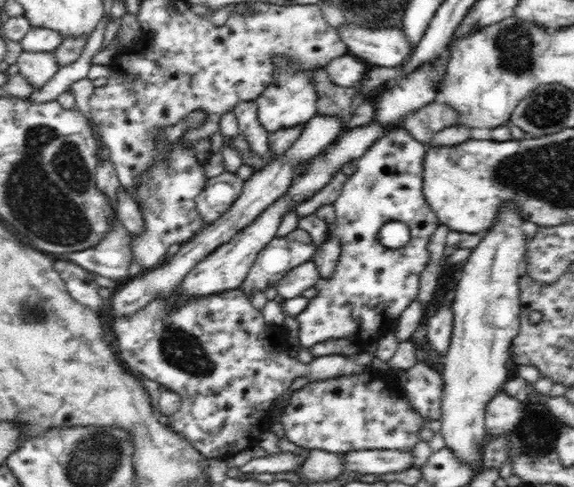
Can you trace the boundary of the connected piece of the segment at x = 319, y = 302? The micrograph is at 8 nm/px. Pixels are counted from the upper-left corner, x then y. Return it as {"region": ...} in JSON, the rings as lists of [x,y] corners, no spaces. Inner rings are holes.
{"region":[[[399,125],[387,128],[384,134],[357,158],[355,172],[347,177],[339,197],[333,203],[337,216],[335,235],[341,248],[340,259],[331,278],[320,278],[315,283],[319,294],[297,314],[300,346],[310,348],[328,339],[347,338],[356,342],[361,351],[365,351],[364,345],[387,335],[396,327],[403,310],[418,298],[421,273],[429,263],[428,241],[440,224],[422,190],[426,147],[426,144],[415,140],[403,125]],[[389,221],[403,221],[409,226],[410,239],[405,247],[387,250],[378,242],[379,228]]]}

